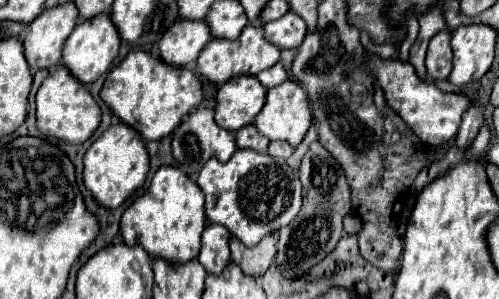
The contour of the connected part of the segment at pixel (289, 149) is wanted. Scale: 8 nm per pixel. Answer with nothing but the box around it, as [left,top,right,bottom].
[269,142,295,160]

